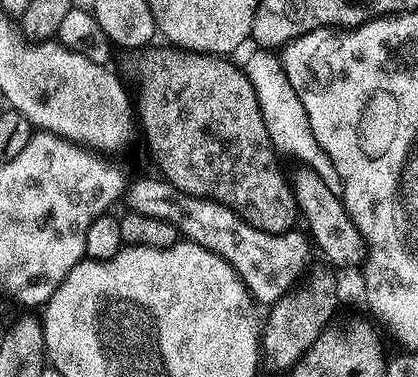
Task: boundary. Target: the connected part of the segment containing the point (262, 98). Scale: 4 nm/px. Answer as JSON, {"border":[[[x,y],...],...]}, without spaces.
{"border":[[[259,48],[247,58],[245,73],[249,84],[253,84],[253,92],[257,92],[257,104],[261,108],[261,116],[265,120],[265,128],[269,132],[272,144],[280,155],[288,154],[291,158],[296,158],[299,162],[311,166],[310,173],[331,190],[338,191],[341,183],[337,172],[333,168],[331,161],[325,156],[323,149],[317,144],[313,132],[307,125],[309,116],[305,116],[305,108],[293,92],[293,84],[289,84],[289,76],[285,76],[282,61],[275,58],[268,49]]]}

